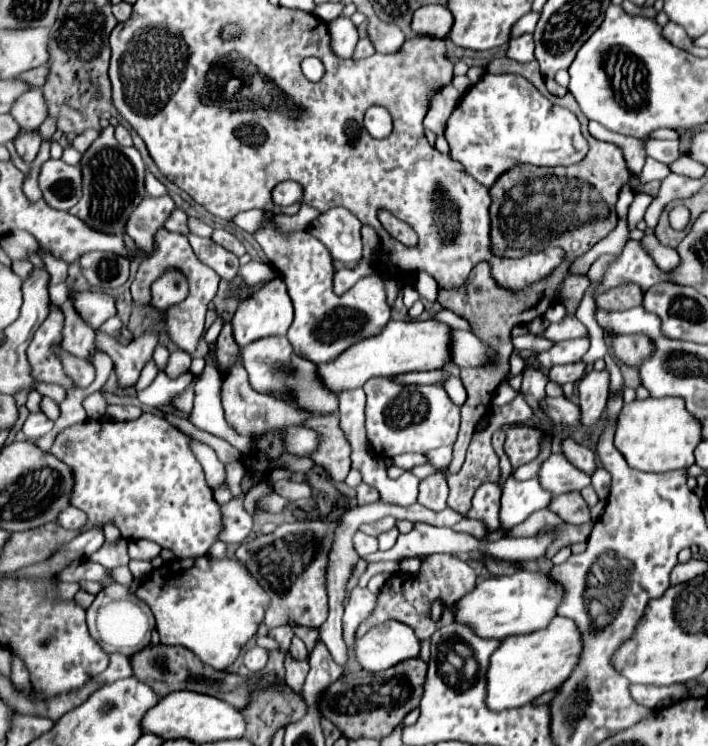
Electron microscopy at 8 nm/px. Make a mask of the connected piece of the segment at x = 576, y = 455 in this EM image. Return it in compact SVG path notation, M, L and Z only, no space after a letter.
M564 439L562 443L562 453L566 455L566 459L578 467L580 471L586 471L586 475L592 475L596 469L596 453L580 443L576 443L574 439Z

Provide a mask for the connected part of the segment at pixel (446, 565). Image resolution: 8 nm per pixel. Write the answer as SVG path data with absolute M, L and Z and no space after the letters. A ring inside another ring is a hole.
M430 555L418 573L414 575L406 575L406 573L399 571L392 574L386 581L386 587L382 589L380 597L378 597L378 605L374 609L374 613L358 627L358 637L366 635L366 631L370 631L372 627L384 623L384 621L400 621L400 623L406 623L414 635L418 635L418 639L430 639L430 635L450 623L450 617L452 613L448 611L448 605L458 601L462 595L470 593L476 585L476 575L472 571L472 567L460 559L456 559L454 555ZM398 589L398 591L396 591ZM434 599L442 599L442 619L440 623L434 623L430 619L430 605Z

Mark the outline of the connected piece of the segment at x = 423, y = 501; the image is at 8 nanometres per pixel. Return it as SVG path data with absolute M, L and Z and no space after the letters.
M436 469L434 475L420 481L418 503L432 511L442 511L442 509L446 509L446 499L448 499L446 473L442 469Z

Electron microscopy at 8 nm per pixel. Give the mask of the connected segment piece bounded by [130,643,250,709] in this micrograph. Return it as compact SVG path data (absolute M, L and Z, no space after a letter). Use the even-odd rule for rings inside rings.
M150 643L150 647L146 647L146 651L138 651L138 655L130 655L130 663L132 663L134 675L142 683L152 687L158 697L164 697L168 693L184 691L186 689L186 691L214 695L216 699L222 699L222 701L226 701L226 703L230 703L230 705L234 705L238 709L242 709L248 703L250 685L246 683L246 679L242 679L238 675L232 675L232 673L226 673L226 671L216 671L216 669L204 665L186 647Z

